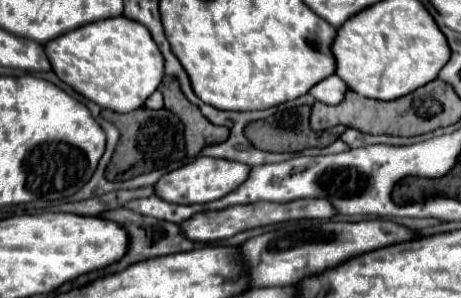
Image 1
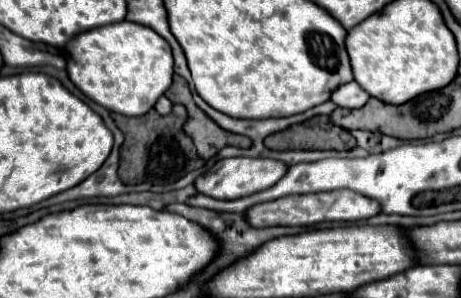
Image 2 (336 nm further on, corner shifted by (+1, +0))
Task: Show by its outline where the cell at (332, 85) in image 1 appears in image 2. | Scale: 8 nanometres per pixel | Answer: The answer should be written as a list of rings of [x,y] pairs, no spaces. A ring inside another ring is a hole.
[[[349,81],[341,87],[337,87],[333,93],[331,93],[331,101],[339,107],[347,107],[347,109],[359,109],[363,107],[367,101],[369,101],[369,95],[355,83],[355,81]]]

